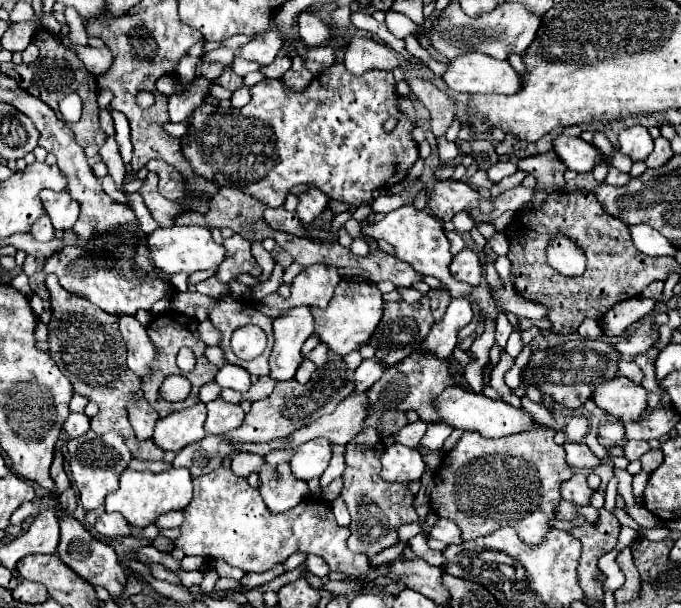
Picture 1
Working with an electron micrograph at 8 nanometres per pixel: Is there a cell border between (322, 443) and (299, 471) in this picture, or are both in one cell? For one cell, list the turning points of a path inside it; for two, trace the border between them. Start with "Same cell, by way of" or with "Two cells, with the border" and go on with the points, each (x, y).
Same cell, by way of (315, 457)

